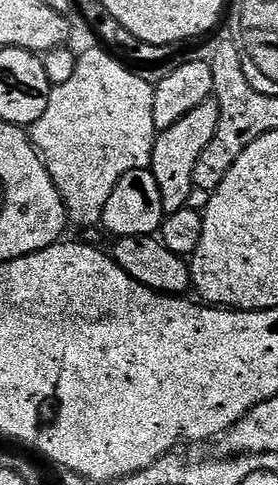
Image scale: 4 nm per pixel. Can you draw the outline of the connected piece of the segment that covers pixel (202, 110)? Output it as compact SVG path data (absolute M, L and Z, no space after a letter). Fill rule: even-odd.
M209 100L193 108L189 116L181 116L181 120L173 124L173 128L158 131L149 169L153 172L153 176L157 176L157 184L161 188L164 215L184 209L190 203L187 201L190 200L191 194L196 193L193 184L193 168L197 165L197 156L201 156L205 144L213 140L218 127L219 104L218 101Z

